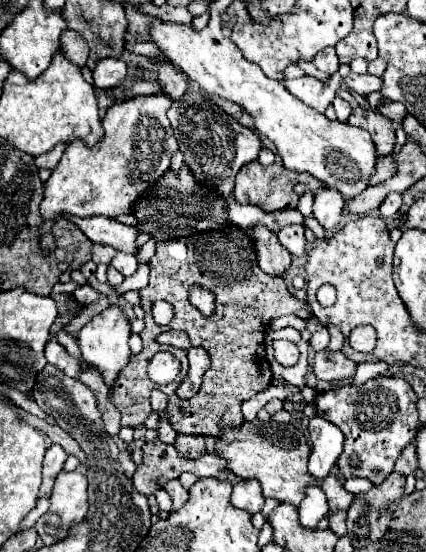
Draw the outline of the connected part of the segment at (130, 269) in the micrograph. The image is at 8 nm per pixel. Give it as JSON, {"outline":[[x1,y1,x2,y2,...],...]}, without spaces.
{"outline":[[117,252,115,258,111,260,111,266,119,270,123,276,133,276,137,272,137,260,135,256,129,256,125,252]]}

